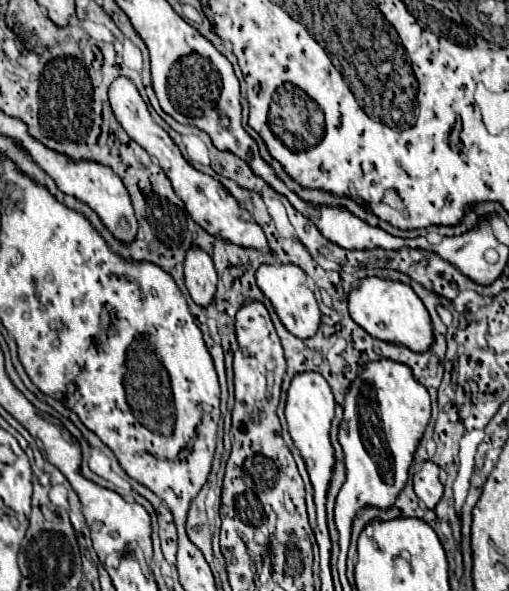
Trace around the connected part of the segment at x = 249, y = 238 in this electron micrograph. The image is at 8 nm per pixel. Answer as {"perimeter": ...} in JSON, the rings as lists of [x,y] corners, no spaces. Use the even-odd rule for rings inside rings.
{"perimeter":[[[120,76],[112,82],[110,86],[110,104],[112,104],[112,110],[114,110],[114,116],[116,120],[122,124],[122,128],[128,132],[128,136],[140,144],[152,158],[158,160],[160,168],[164,170],[164,174],[170,178],[172,182],[172,188],[174,192],[178,194],[178,198],[184,202],[190,218],[202,226],[206,232],[210,232],[212,236],[220,236],[222,240],[230,242],[230,244],[236,244],[236,246],[242,246],[242,248],[254,248],[254,250],[262,250],[268,246],[266,242],[266,236],[262,232],[262,228],[256,224],[256,222],[242,222],[240,220],[240,206],[238,202],[224,190],[224,186],[210,178],[208,174],[202,174],[198,172],[196,168],[192,168],[180,154],[178,146],[172,142],[172,138],[152,120],[144,100],[140,98],[136,86]]]}

